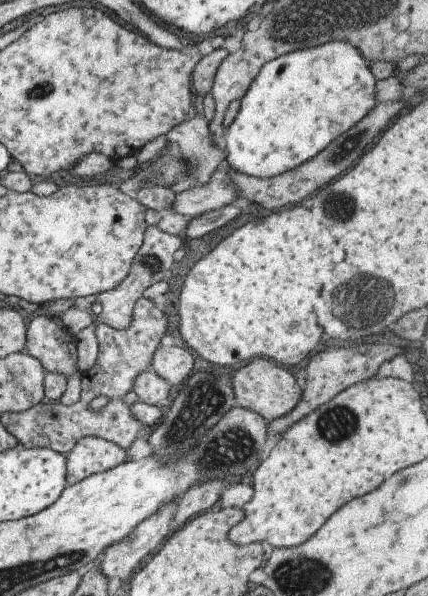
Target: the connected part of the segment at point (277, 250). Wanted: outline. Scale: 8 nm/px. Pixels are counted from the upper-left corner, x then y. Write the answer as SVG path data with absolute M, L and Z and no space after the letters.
M275 212L235 228L229 236L219 240L211 252L191 266L179 292L177 316L183 343L203 360L219 366L241 364L251 357L266 357L287 368L308 358L324 333L315 320L313 302L321 298L321 286L329 286L329 278L333 278L329 274L333 274L333 268L337 270L341 258L345 258L345 250L341 250L337 242L331 242L333 238L329 238L325 230L315 230L313 234L323 238L323 242L311 242L309 236L307 240L303 238L303 242L295 242L293 238L289 244L295 244L295 248L283 248L287 242L283 242L283 232L277 230Z

